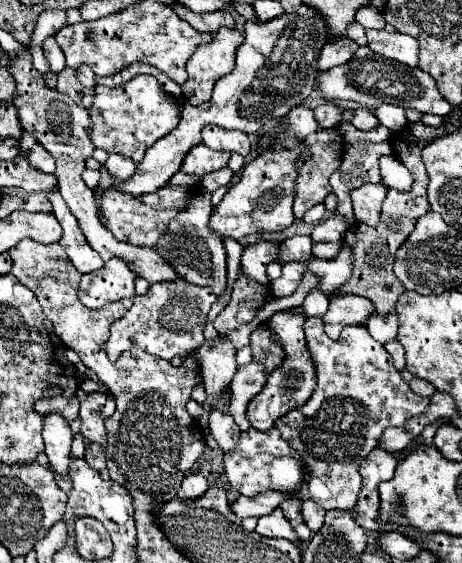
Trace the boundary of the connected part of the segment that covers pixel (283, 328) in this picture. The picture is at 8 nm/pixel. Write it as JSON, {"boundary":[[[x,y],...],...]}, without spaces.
{"boundary":[[[279,311],[275,313],[267,327],[271,329],[271,335],[275,337],[275,341],[279,341],[279,345],[283,345],[285,351],[285,359],[283,365],[279,369],[273,369],[263,391],[249,403],[247,409],[247,419],[251,423],[253,429],[257,431],[267,431],[275,425],[277,417],[289,413],[291,409],[305,405],[311,397],[311,393],[315,391],[315,367],[311,361],[311,355],[307,353],[307,341],[305,341],[305,333],[303,333],[303,317],[299,317],[295,311]]]}

